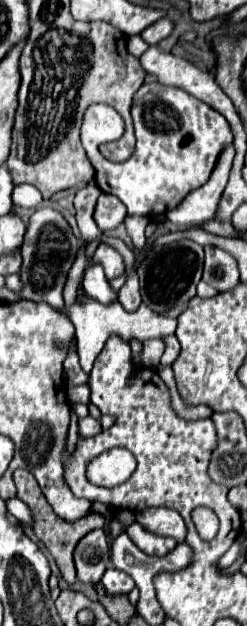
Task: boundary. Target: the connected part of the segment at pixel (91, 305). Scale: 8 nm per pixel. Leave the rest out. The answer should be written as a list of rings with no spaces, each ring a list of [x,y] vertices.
[[[86,296],[84,302],[76,300],[74,306],[66,308],[74,328],[76,328],[76,338],[78,338],[78,354],[80,354],[80,364],[82,364],[82,370],[86,374],[92,372],[92,364],[94,360],[98,358],[98,354],[102,352],[108,338],[112,334],[118,334],[122,336],[126,342],[130,342],[132,338],[164,338],[168,334],[174,334],[176,330],[176,320],[174,318],[168,318],[168,316],[162,316],[158,312],[152,312],[148,306],[140,304],[140,308],[135,312],[129,313],[124,310],[119,302],[112,304],[100,304],[92,298]]]

